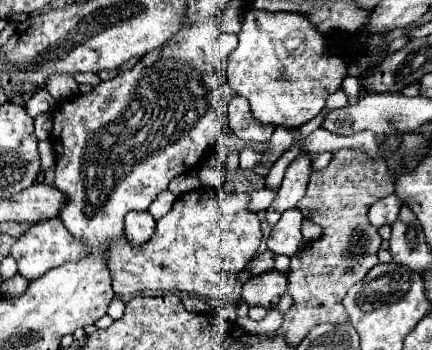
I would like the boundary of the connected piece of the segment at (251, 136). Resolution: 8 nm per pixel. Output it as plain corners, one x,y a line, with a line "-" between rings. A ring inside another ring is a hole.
233,97
229,101
229,129
243,141
265,143
271,139
275,125
263,125
253,119
249,101
245,97

